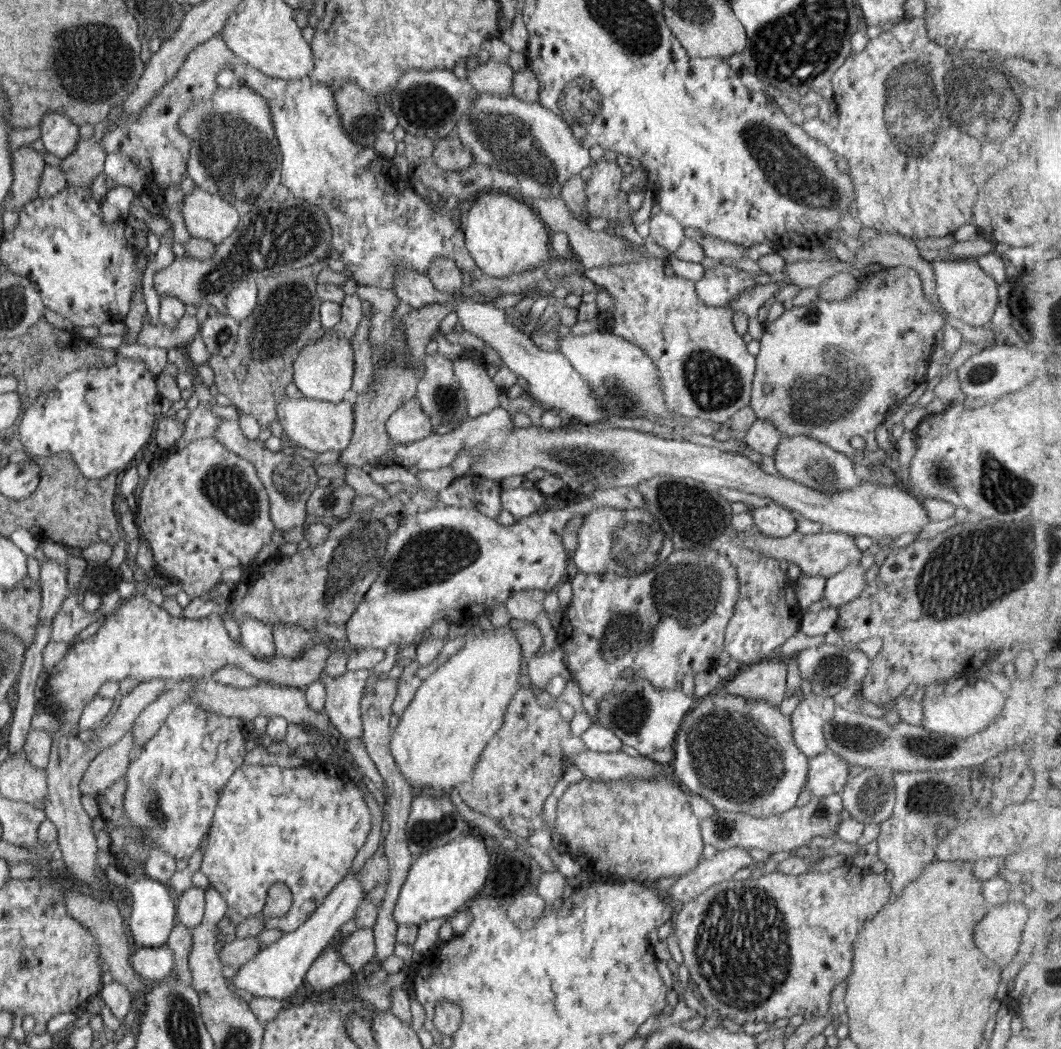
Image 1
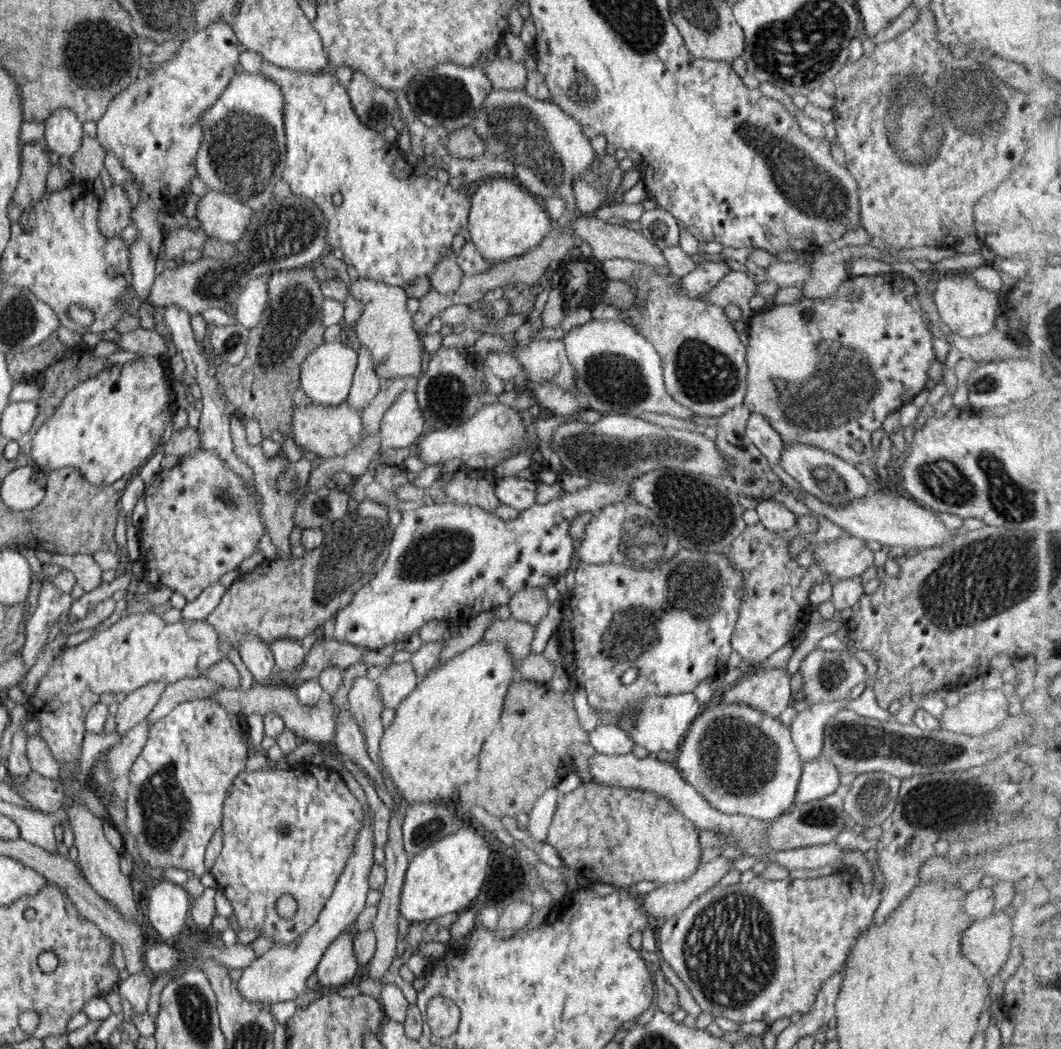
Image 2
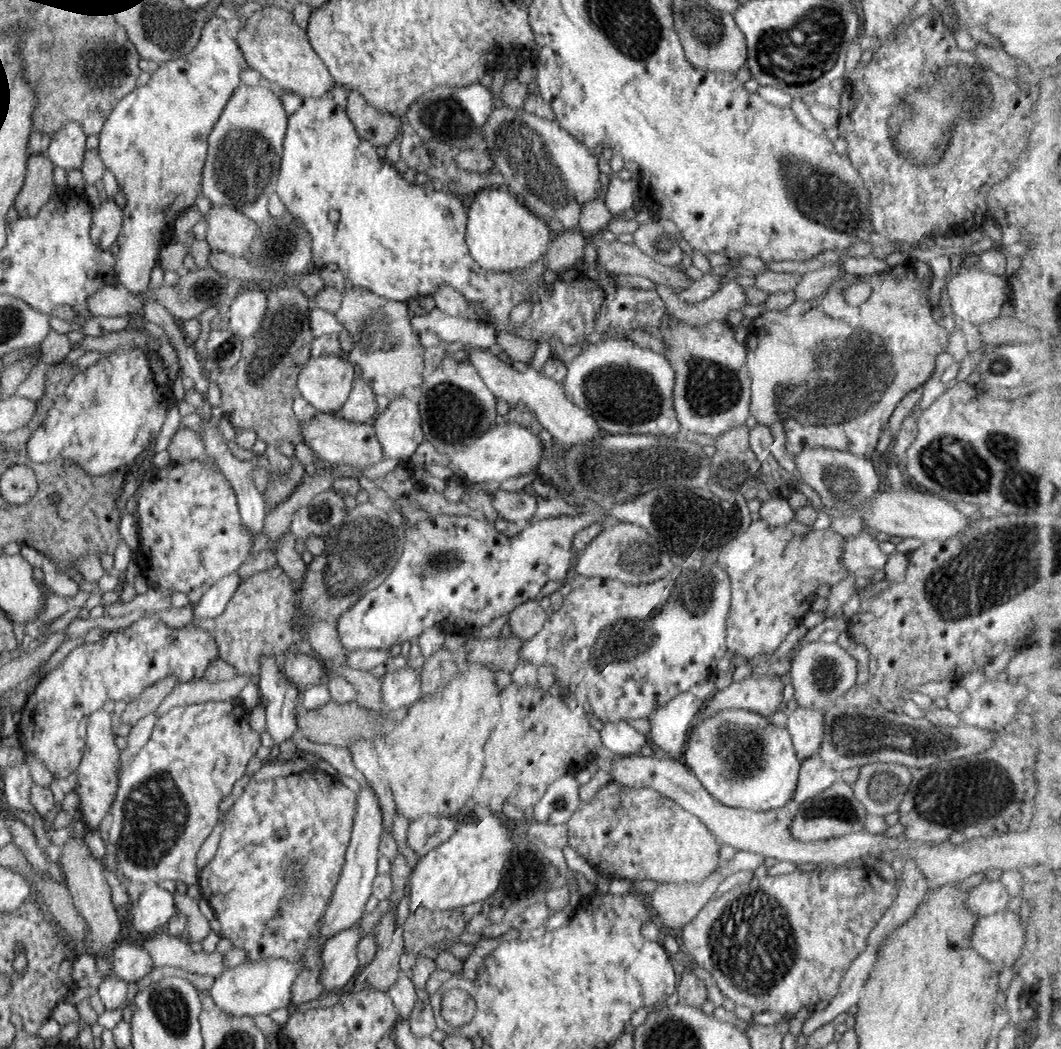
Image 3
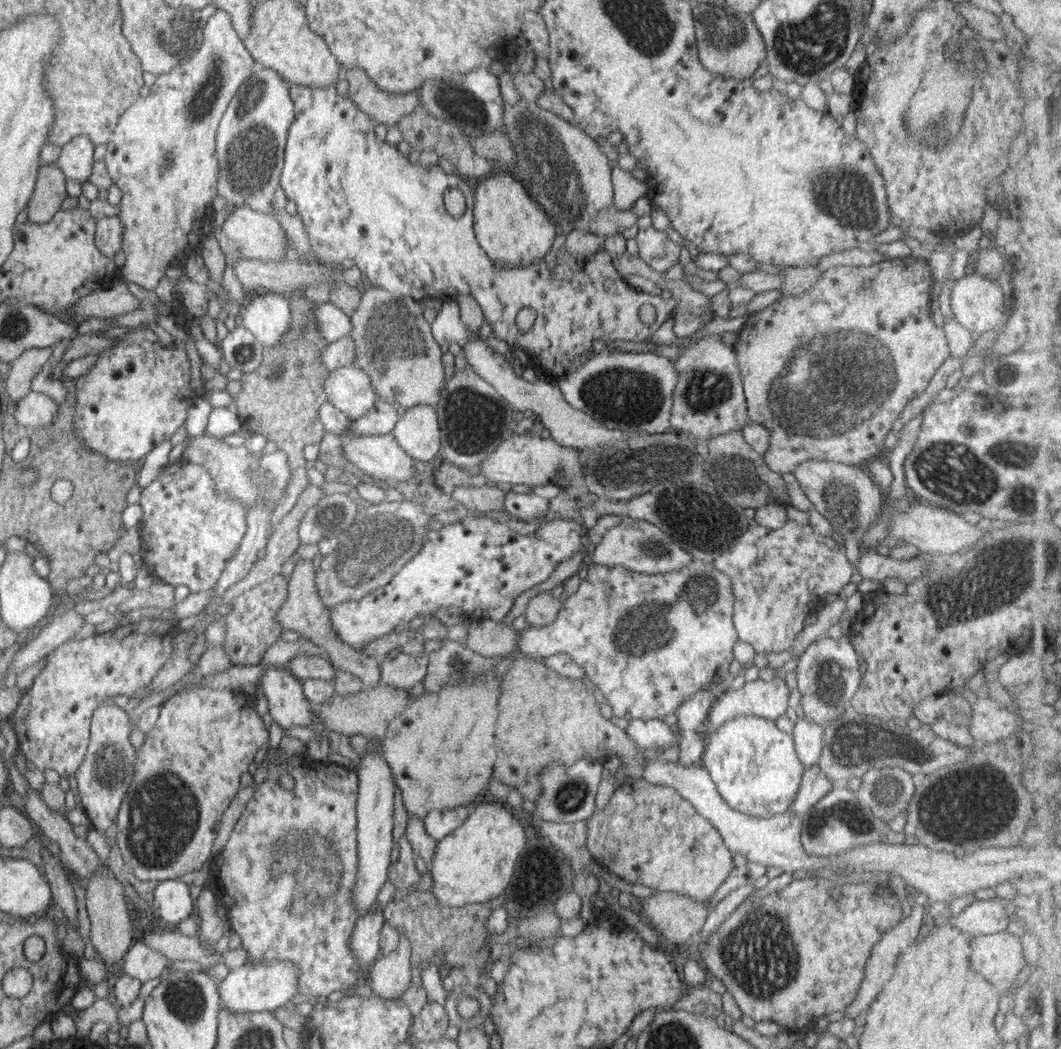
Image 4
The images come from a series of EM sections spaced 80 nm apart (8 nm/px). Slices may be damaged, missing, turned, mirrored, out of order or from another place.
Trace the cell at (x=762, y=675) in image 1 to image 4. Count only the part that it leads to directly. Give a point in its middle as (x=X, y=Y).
(x=769, y=698)

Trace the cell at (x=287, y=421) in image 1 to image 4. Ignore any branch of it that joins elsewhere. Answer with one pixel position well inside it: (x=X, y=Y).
(x=380, y=456)

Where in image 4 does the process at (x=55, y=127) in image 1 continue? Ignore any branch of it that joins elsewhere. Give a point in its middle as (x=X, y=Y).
(x=77, y=159)

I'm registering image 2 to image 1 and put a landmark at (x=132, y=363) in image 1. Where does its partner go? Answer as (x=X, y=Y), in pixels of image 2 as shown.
(x=140, y=370)

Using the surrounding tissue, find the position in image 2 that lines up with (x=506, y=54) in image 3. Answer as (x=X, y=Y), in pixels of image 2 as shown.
(x=513, y=39)

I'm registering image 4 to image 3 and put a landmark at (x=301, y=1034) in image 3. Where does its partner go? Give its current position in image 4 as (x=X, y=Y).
(x=317, y=1023)

